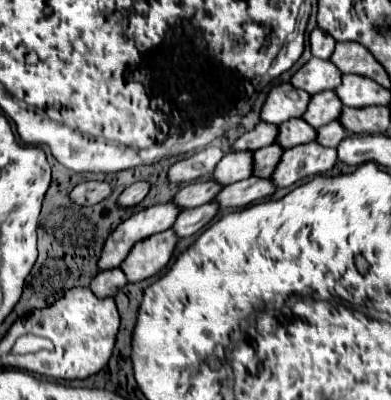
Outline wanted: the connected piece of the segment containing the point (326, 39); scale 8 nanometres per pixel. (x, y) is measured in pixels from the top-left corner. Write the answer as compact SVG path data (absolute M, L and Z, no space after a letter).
M313 29L309 35L309 47L311 47L313 57L329 59L329 55L333 53L333 47L335 47L335 39L331 35L325 35L325 31L321 31L321 29Z

